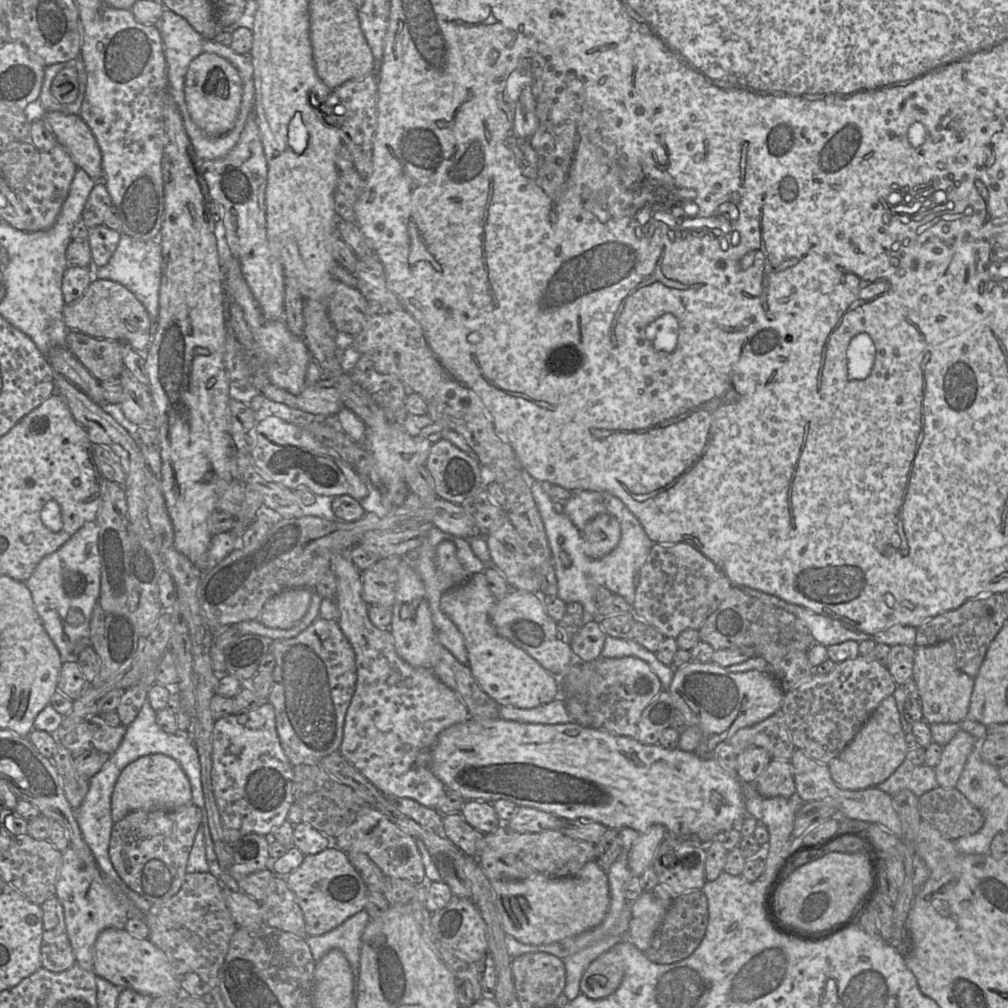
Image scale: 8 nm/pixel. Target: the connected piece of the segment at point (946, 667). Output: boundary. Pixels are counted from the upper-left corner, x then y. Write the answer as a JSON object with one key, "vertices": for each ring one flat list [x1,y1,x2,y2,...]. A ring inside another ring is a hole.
{"vertices":[[950,641,914,646,913,680,919,692,923,720,928,724,960,723,968,717,975,678,957,668,954,646]]}

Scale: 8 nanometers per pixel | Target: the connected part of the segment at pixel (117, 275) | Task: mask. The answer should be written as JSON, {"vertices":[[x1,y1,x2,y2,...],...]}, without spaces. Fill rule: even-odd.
{"vertices":[[121,233,119,243,108,263,93,270,94,278,118,282,131,291,146,308,155,326,159,315,159,292,162,277,162,251,158,239,139,241,126,233]]}

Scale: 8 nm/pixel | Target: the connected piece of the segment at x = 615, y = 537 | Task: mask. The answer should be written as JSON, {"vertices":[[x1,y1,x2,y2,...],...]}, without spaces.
{"vertices":[[599,514,586,524,581,534,584,553,592,559,600,559,619,544,621,527,614,516]]}

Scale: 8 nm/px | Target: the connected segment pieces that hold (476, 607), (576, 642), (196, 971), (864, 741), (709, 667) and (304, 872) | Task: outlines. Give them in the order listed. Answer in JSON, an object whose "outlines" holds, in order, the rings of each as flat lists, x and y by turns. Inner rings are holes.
{"outlines":[[[484,571,473,574,464,583,447,590,441,598,442,611,454,622,464,638,472,675,481,689,499,706,531,709,553,701,559,696,558,677,544,669,524,650,497,634,491,623,491,612,495,603,496,599,488,587]],[[598,621,585,623,570,641,575,660,590,662,601,657,606,636]],[[209,871,187,873,180,890,174,896,165,902,152,904,146,913,145,921,149,927,148,939,166,954,183,994,201,997,218,986,219,971,230,940,238,927,223,898,222,887,219,879]],[[891,695,879,704,851,742,827,765,833,781,841,789,862,790,889,778,906,759,908,750,896,700]],[[690,661,674,669,669,694,687,725,698,726,702,731,702,739,695,752,709,758,717,745,729,741,736,731,755,725,781,709,785,693,769,671,730,672,712,661]],[[333,844,317,854,306,855,301,865,285,879,303,912,308,936,323,935,365,910,367,887,350,863,347,853]]]}

